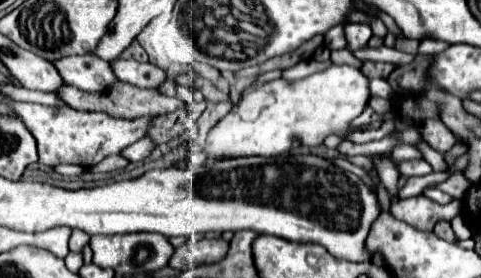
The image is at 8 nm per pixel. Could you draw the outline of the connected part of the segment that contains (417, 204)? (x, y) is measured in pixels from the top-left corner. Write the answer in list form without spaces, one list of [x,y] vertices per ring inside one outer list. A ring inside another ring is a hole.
[[[419,195],[419,197],[401,199],[399,203],[393,203],[389,211],[397,219],[403,219],[403,221],[411,223],[413,227],[431,231],[437,221],[453,219],[461,211],[461,201],[453,199],[447,205],[439,205],[439,203],[431,201],[431,199],[427,199],[425,195]]]

